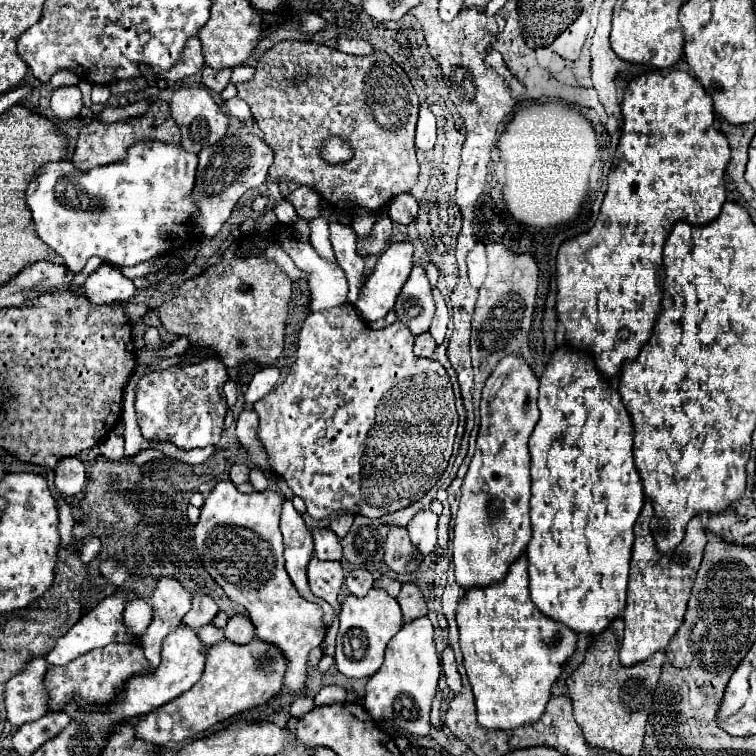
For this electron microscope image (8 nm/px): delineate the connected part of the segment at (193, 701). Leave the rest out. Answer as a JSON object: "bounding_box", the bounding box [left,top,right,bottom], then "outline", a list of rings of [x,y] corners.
{"bounding_box":[136,639,286,745],"outline":[[[254,639],[248,645],[234,645],[230,641],[214,643],[206,653],[206,667],[194,689],[150,711],[136,725],[136,733],[140,739],[156,745],[164,745],[168,741],[184,741],[228,717],[234,717],[236,713],[266,703],[280,691],[284,671],[286,663],[280,651],[268,647],[268,643],[260,643],[260,639]]]}

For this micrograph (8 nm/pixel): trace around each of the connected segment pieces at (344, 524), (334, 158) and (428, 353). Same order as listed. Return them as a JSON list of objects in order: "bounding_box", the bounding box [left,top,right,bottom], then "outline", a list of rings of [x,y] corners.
[{"bounding_box":[330,513,354,539],"outline":[[[340,513],[340,515],[332,517],[332,521],[330,521],[330,529],[342,539],[342,537],[350,531],[352,521],[354,521],[354,517],[352,517],[350,513]]]},{"bounding_box":[320,137,354,165],"outline":[[[328,137],[320,147],[320,157],[330,165],[340,165],[340,163],[346,163],[348,159],[354,157],[354,149],[348,139]]]},{"bounding_box":[414,333,436,357],"outline":[[[424,333],[424,335],[418,335],[418,337],[416,337],[414,353],[416,353],[418,357],[432,357],[434,349],[436,349],[436,343],[434,343],[434,339],[432,339],[430,333]]]}]

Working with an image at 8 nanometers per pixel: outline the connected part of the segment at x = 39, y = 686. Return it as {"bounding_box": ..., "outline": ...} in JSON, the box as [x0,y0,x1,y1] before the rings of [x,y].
{"bounding_box":[6,659,48,727],"outline":[[[32,659],[26,669],[6,683],[6,711],[14,727],[40,719],[48,711],[48,693],[44,689],[46,659]]]}

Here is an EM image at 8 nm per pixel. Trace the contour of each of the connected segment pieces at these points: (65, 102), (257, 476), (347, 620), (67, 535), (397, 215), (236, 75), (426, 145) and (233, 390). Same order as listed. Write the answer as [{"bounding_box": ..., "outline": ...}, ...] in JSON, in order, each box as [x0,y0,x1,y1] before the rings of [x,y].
[{"bounding_box":[50,87,82,121],"outline":[[[58,87],[54,89],[52,97],[50,97],[50,107],[54,111],[54,115],[62,121],[70,121],[74,117],[78,117],[80,109],[82,109],[82,95],[78,87]]]},{"bounding_box":[250,469,270,491],"outline":[[[252,469],[250,471],[250,485],[254,487],[254,491],[264,491],[270,483],[268,483],[268,477],[264,475],[264,471],[262,469]]]},{"bounding_box":[334,589,404,679],"outline":[[[372,589],[366,597],[348,595],[342,603],[340,613],[340,629],[336,637],[336,653],[334,663],[336,669],[352,679],[362,679],[374,675],[384,659],[384,649],[388,641],[402,629],[404,619],[400,605],[394,597],[390,597],[384,589]]]},{"bounding_box":[56,497,74,543],"outline":[[[56,497],[56,507],[58,507],[58,525],[60,525],[60,537],[62,537],[62,543],[74,543],[72,541],[72,527],[74,527],[74,517],[70,513],[70,507],[66,505],[66,501],[62,497]]]},{"bounding_box":[388,193,418,225],"outline":[[[402,193],[396,199],[392,199],[392,207],[390,207],[388,215],[392,221],[396,221],[400,225],[408,225],[418,215],[418,201],[412,195]]]},{"bounding_box":[232,65,254,83],"outline":[[[240,65],[240,67],[232,69],[232,81],[234,81],[234,83],[248,81],[248,79],[252,79],[252,77],[254,77],[254,67],[244,67],[244,65]]]},{"bounding_box":[416,107,436,149],"outline":[[[422,107],[416,127],[416,147],[418,149],[432,149],[436,143],[436,117],[430,109]]]},{"bounding_box":[223,379,237,409],"outline":[[[228,379],[223,387],[223,393],[227,398],[227,406],[228,409],[232,409],[236,400],[237,400],[237,386],[236,383],[232,379]]]}]

